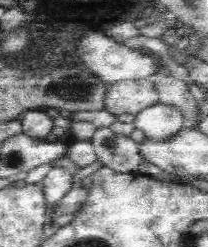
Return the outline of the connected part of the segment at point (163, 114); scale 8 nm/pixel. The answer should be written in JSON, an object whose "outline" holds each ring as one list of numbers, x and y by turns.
{"outline":[[157,102,135,114,133,123,144,132,145,136,158,140,175,134,183,127,184,116,180,108]]}

